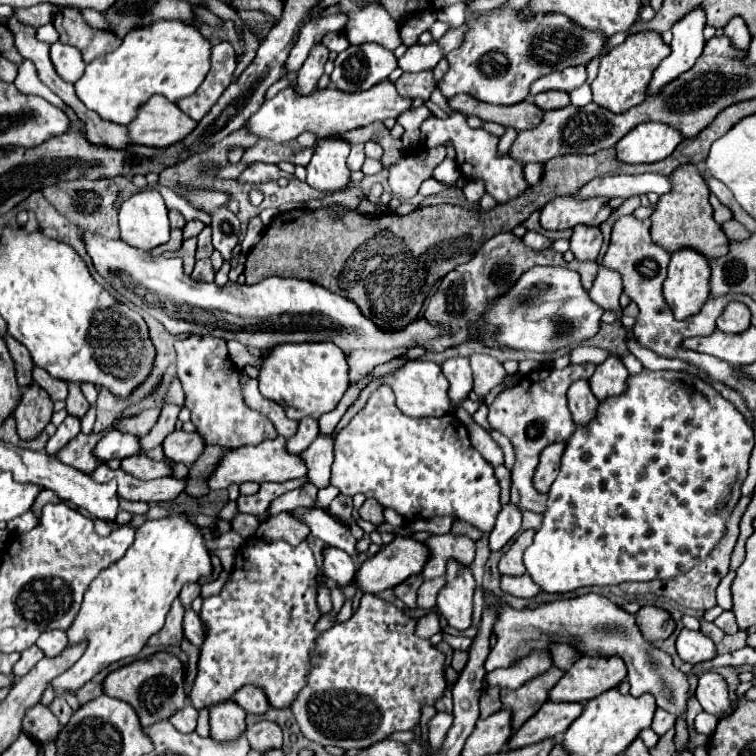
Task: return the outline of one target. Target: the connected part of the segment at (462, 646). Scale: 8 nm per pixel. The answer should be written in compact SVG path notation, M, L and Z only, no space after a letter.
M443 634L443 640L447 644L451 644L455 650L469 650L469 644L471 644L471 638L465 638L465 636L449 636L449 634Z

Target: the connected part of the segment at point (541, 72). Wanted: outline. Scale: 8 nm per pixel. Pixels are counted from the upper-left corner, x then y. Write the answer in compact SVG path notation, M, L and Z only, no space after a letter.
M499 6L489 12L467 12L465 40L461 42L459 48L455 48L445 56L449 62L449 70L437 84L445 98L451 98L455 94L469 94L487 104L501 104L501 106L517 104L529 96L533 80L547 76L553 70L565 70L569 66L589 64L593 58L607 54L607 44L605 44L607 36L601 36L601 32L585 32L585 28L577 28L577 24L573 24L567 16L561 16L559 12L535 12L529 14L525 20L519 18L523 12L527 12L527 8L513 10L507 6Z

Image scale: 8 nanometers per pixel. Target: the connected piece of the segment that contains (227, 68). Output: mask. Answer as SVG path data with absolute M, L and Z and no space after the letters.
M221 42L211 48L211 70L201 88L185 100L179 100L177 106L191 116L193 120L201 120L219 100L219 96L233 82L233 70L237 62L233 62L233 46L229 42Z

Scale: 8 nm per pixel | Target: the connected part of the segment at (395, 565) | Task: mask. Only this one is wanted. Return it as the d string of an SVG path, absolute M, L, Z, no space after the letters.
M395 538L391 544L383 546L375 556L369 556L363 562L363 566L357 572L357 582L355 584L361 592L369 592L369 594L377 594L377 592L383 592L387 588L395 588L397 584L405 582L409 576L421 574L429 556L431 556L431 552L429 552L427 544L417 542L415 538Z

